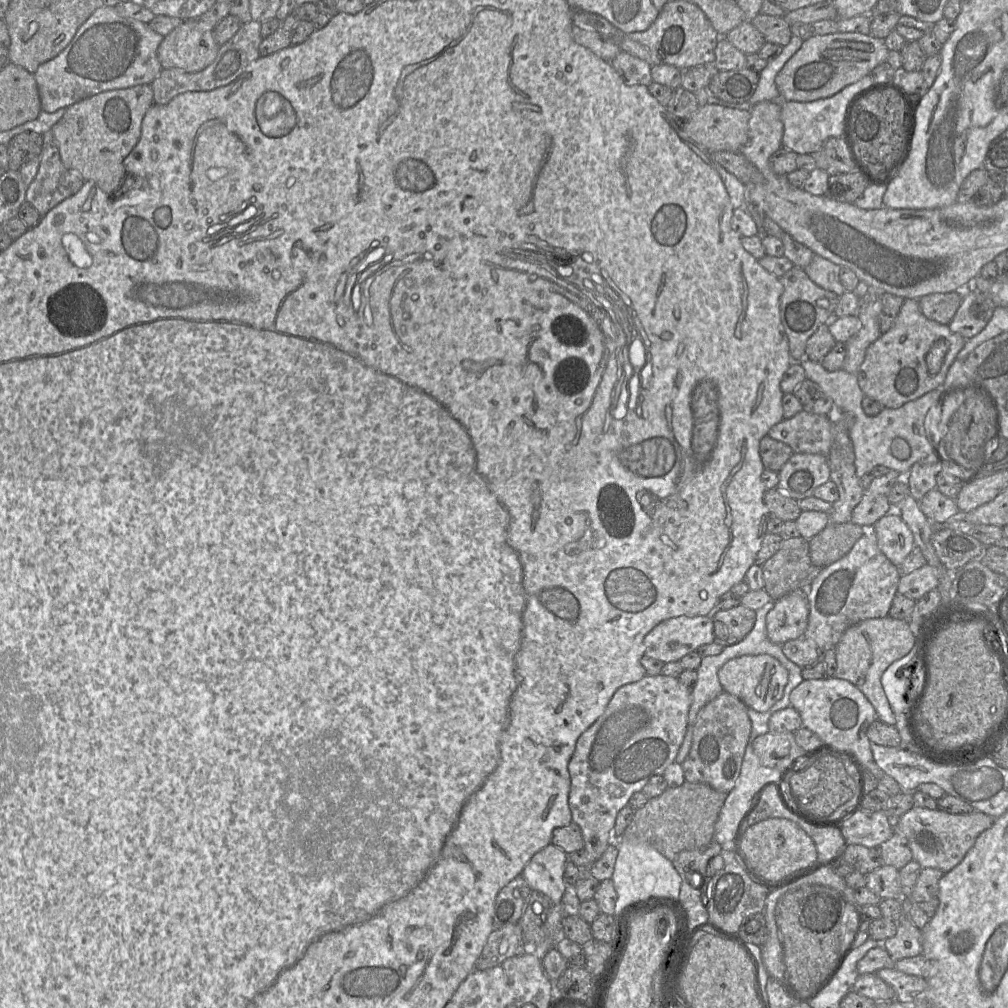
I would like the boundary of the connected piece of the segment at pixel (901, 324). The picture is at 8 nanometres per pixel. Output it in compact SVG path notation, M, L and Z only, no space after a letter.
M904 299L891 328L867 348L864 361L856 372L858 384L865 396L878 401L884 408L899 408L944 382L951 364L963 348L965 341L966 339L960 334L953 333L948 325L926 318L920 310L918 299Z

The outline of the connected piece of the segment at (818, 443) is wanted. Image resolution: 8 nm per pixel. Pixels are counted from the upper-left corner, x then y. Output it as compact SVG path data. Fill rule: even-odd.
M804 409L774 425L768 436L785 443L794 453L827 456L832 444L833 424L827 415Z

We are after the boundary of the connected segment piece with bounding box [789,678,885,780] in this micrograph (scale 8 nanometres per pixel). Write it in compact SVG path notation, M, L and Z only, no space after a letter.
M838 678L803 680L791 691L789 700L790 707L801 717L802 727L817 734L822 742L852 750L876 780L882 778L885 772L875 762L866 735L868 726L877 719L877 713L855 685Z

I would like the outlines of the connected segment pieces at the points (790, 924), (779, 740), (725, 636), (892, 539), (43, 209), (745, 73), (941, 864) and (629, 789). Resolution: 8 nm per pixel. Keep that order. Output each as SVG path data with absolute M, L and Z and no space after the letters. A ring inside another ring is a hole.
M810 885L796 891L785 893L777 902L775 920L782 937L785 951L785 981L786 987L794 988L801 996L812 998L832 980L834 971L841 961L840 928L846 898L838 890L824 885Z
M768 732L756 737L752 745L762 765L778 770L796 763L812 751L801 748L793 732Z
M738 605L727 610L715 610L711 617L714 623L714 643L726 647L746 637L755 624L756 612Z
M887 513L877 520L873 528L882 553L899 566L914 546L913 534L897 513Z
M51 132L43 135L45 144L39 156L39 168L26 191L26 201L42 216L76 194L85 182L78 172L64 166Z
M750 69L719 71L714 74L707 89L718 99L740 103L748 102L760 80L760 73Z
M912 807L894 821L894 832L901 832L907 838L913 860L922 868L936 868L948 872L959 864L977 837L990 828L995 818L980 811L967 814L950 814L941 810Z
M646 675L639 681L618 688L603 714L578 738L568 764L568 803L572 822L581 829L583 849L589 854L590 866L601 857L610 843L616 843L613 828L618 812L628 805L631 796L641 791L651 777L663 775L666 768L675 761L686 733L691 703L692 692L676 677Z

